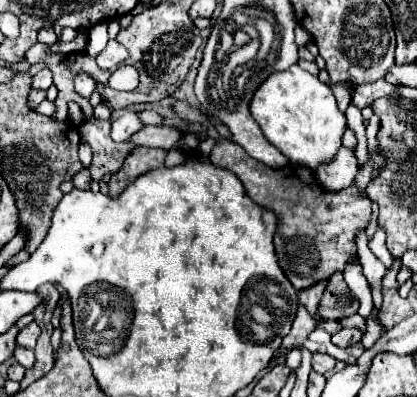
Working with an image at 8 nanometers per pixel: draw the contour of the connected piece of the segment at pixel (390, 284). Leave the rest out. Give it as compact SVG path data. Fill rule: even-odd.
M393 258L391 268L383 276L383 288L399 288L399 284L397 284L397 272L399 272L399 268L401 268L401 258Z

